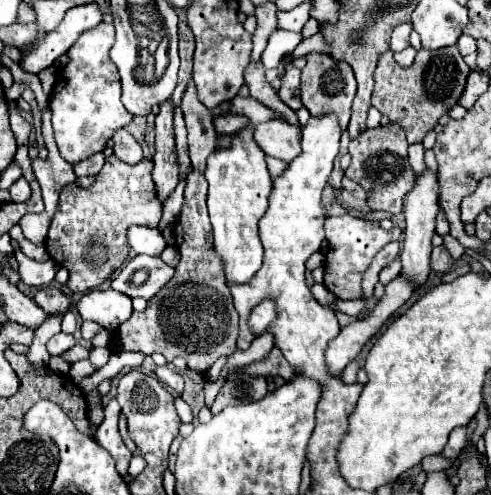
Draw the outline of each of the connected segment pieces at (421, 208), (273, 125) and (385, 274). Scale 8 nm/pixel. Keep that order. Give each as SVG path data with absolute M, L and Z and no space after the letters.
M426 170L422 176L416 178L416 186L404 198L406 228L404 228L404 246L400 252L400 260L402 260L402 276L414 288L420 288L430 274L430 252L432 252L432 236L434 236L434 218L438 212L438 190L440 188L436 180L436 172Z
M268 120L254 126L254 140L264 154L292 162L300 154L300 130L282 120Z
M396 258L394 262L390 262L382 272L380 272L380 282L382 284L388 284L388 282L392 282L394 278L396 278L396 274L400 274L400 260Z

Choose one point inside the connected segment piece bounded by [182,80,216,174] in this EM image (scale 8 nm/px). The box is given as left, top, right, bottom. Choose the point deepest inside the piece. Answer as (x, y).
(201, 137)

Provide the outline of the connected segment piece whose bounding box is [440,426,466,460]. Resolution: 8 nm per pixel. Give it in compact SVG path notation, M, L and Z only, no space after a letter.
M466 426L454 428L454 430L452 430L452 434L450 434L450 440L448 440L448 444L446 444L446 448L442 450L442 454L440 454L440 456L450 458L450 460L456 460L464 446L466 446Z

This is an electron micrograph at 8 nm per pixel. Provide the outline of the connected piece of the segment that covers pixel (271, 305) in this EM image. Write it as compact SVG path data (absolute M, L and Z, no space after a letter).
M266 296L260 304L256 304L248 316L248 328L254 336L260 336L268 330L268 326L276 320L276 300L272 296Z

